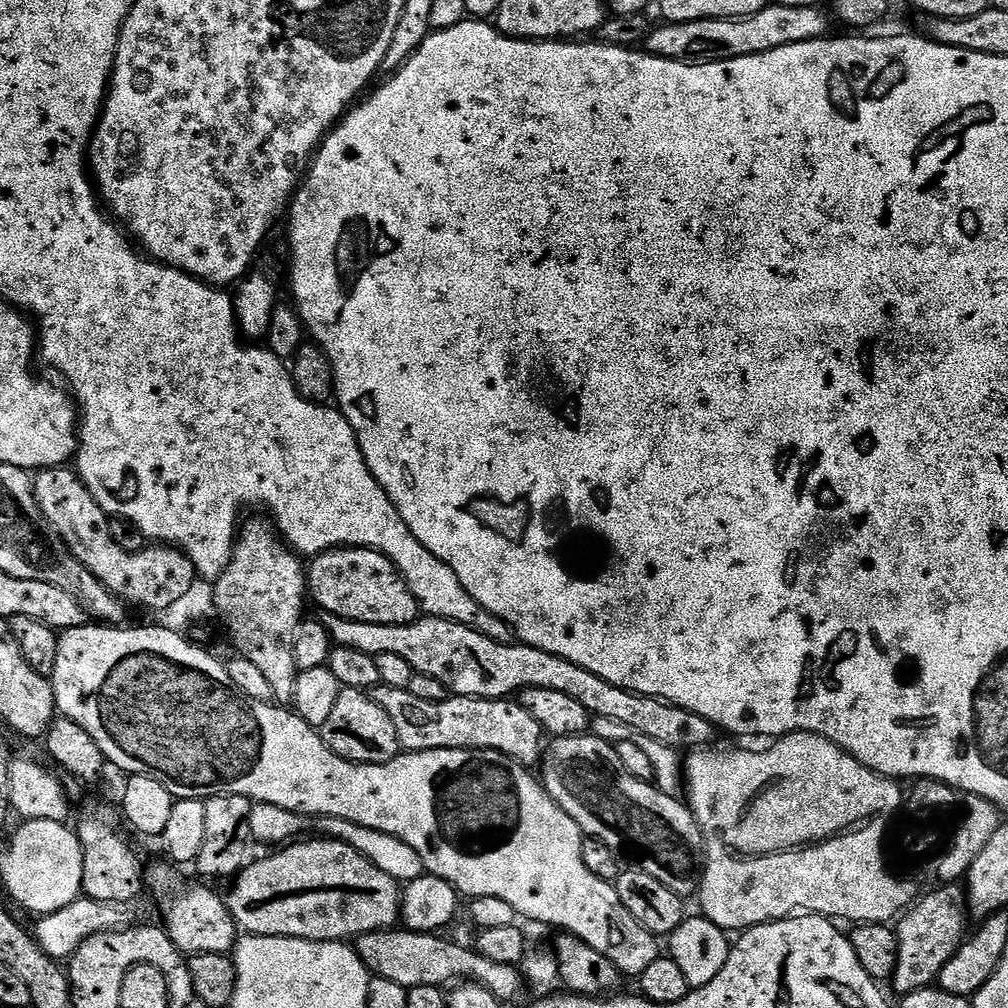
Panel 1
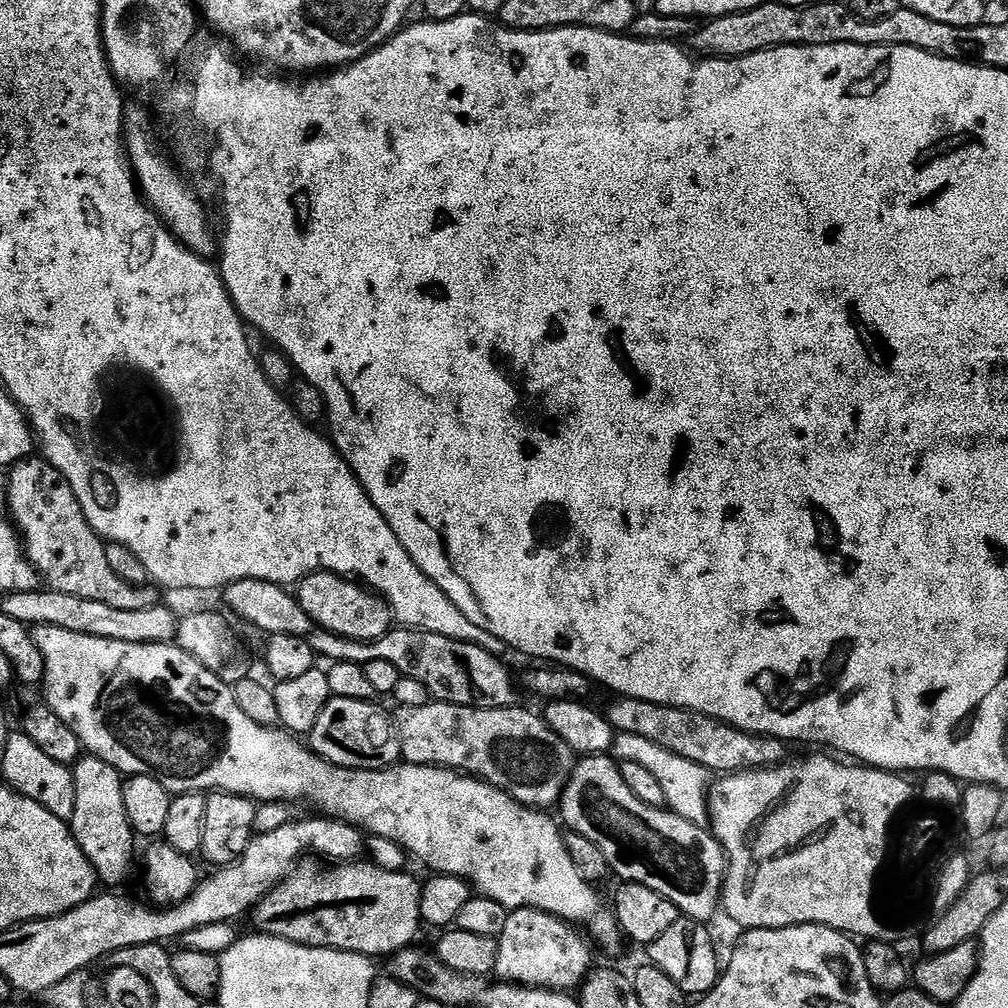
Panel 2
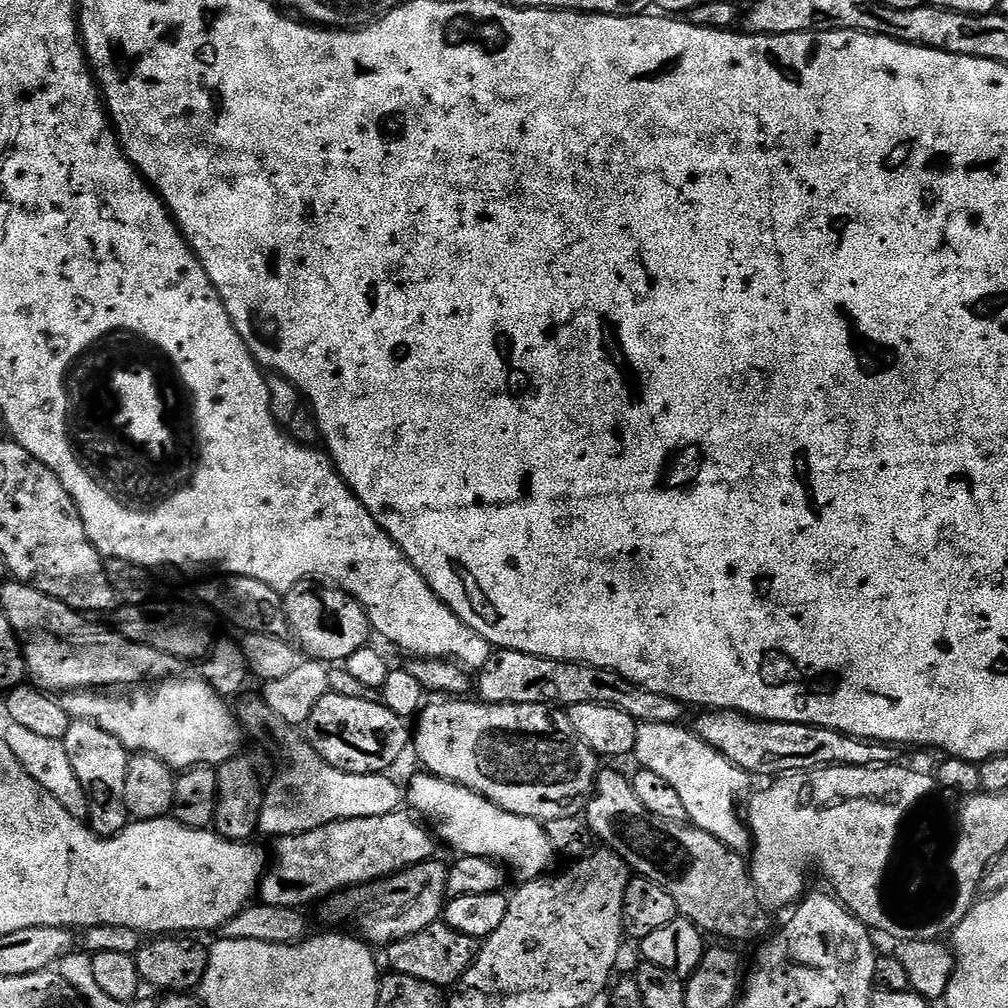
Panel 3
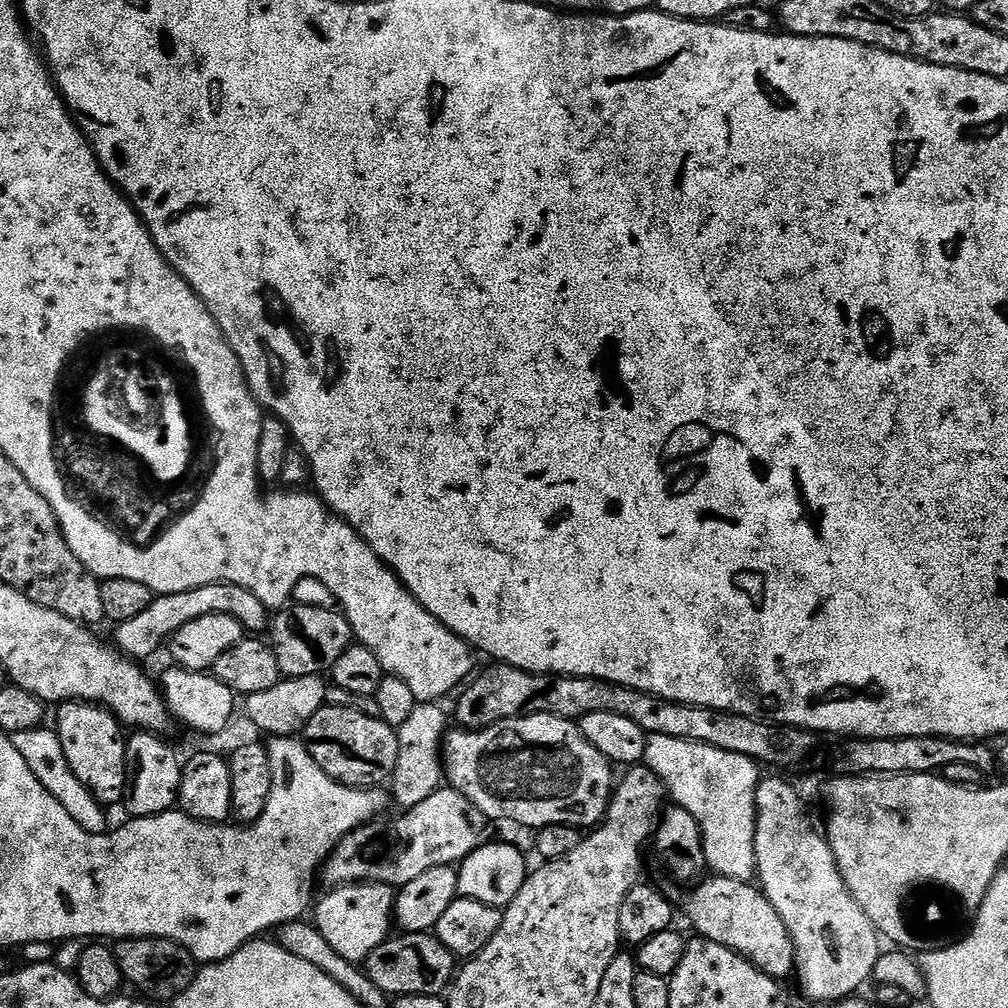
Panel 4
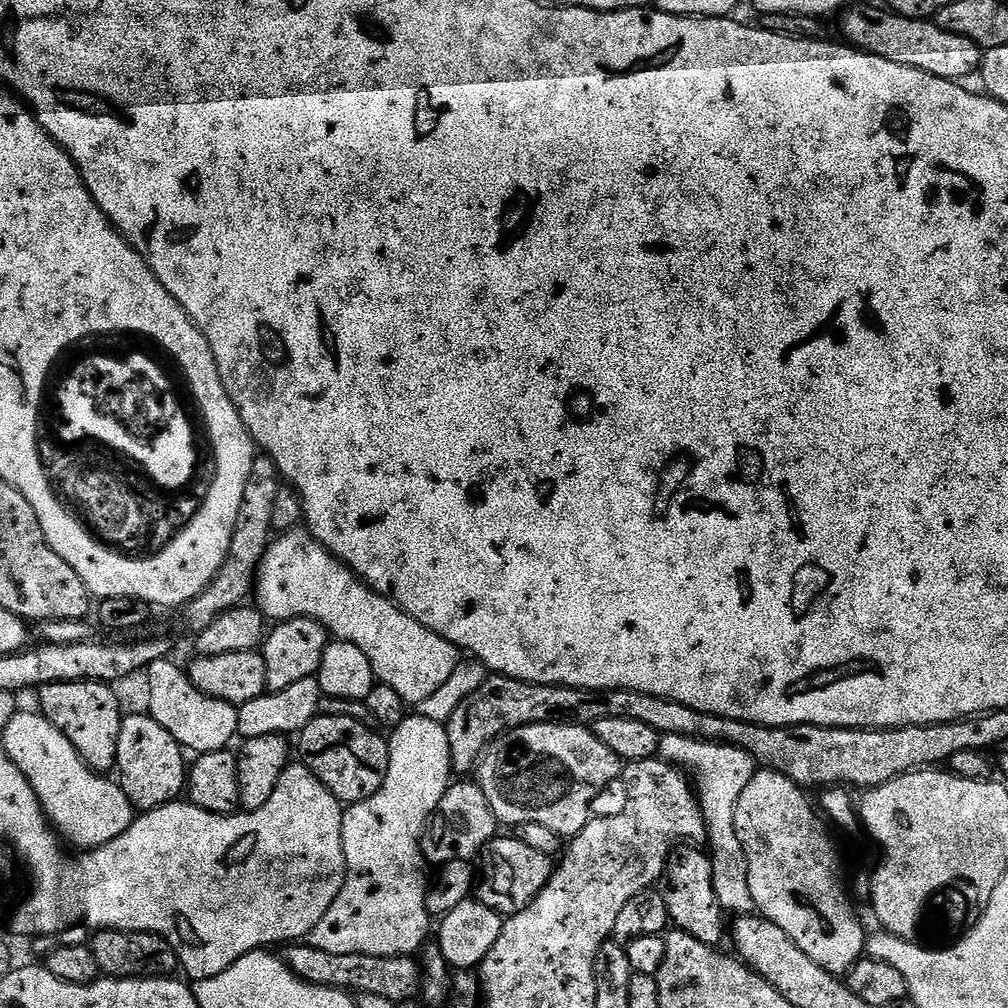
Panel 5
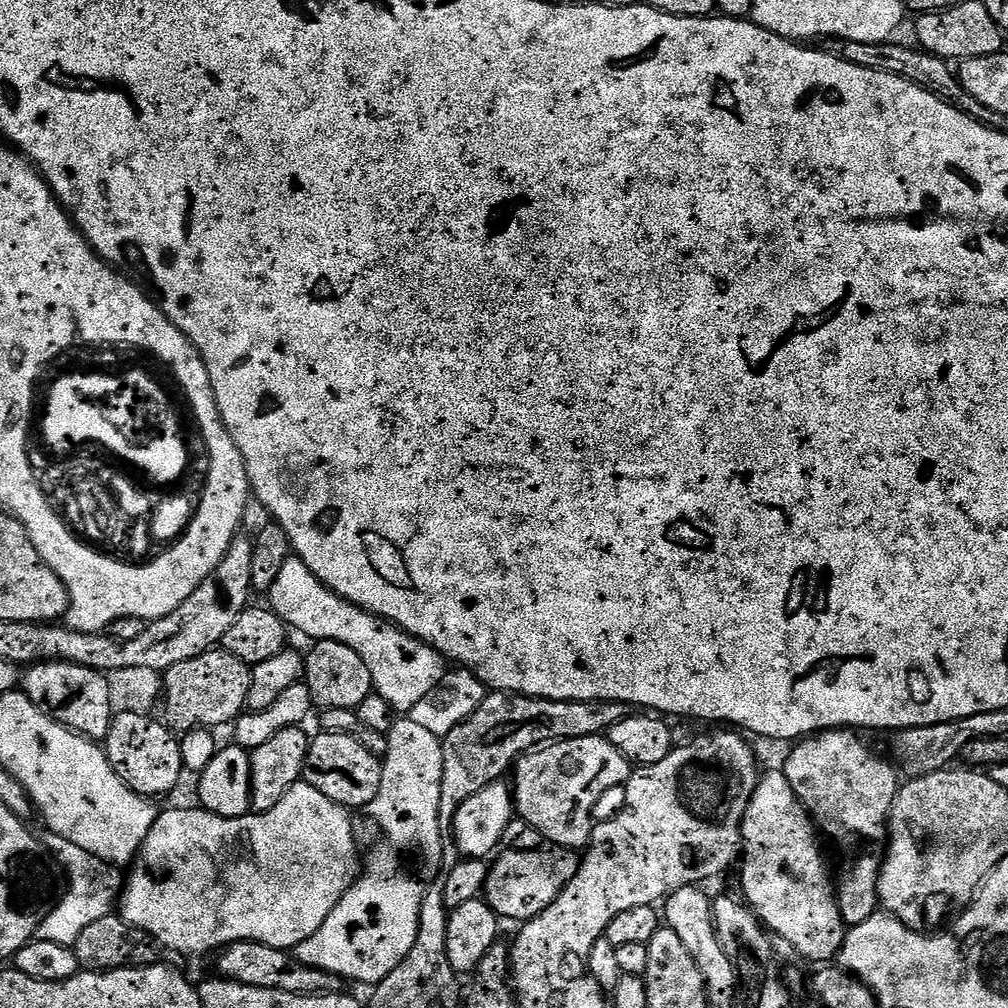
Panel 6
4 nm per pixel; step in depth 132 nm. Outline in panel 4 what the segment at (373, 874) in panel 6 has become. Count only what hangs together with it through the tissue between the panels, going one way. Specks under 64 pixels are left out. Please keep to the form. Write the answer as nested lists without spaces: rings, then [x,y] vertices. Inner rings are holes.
[[[417,703],[414,713],[397,729],[399,738],[399,756],[396,768],[390,781],[390,792],[401,805],[401,809],[407,810],[418,806],[430,794],[442,784],[442,752],[443,739],[447,735],[446,714],[434,704]],[[341,884],[333,887],[329,896],[321,895],[315,905],[314,923],[316,928],[342,954],[342,958],[362,962],[384,940],[389,939],[394,928],[397,893],[391,884]],[[321,899],[321,900],[320,900]],[[320,904],[320,905],[319,905]],[[389,931],[389,932],[388,932]]]

